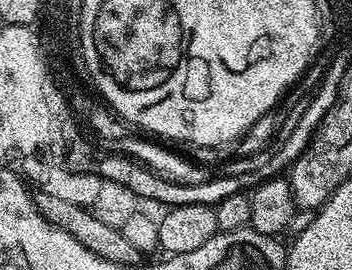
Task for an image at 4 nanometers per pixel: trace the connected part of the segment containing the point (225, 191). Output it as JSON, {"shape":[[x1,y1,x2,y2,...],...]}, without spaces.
{"shape":[[305,111,305,114,302,114,299,118,296,128,288,136,291,139,291,144,280,143,271,152,275,160,271,160,271,164,267,164,267,168,256,167,252,172,239,172,236,176,215,176,212,180,200,179,198,182,180,182,140,164,138,160,132,157,122,154,103,154,107,156,99,156,96,159,96,168,93,172,100,175,102,179,109,179,112,182,120,183,121,186,128,187,133,194,139,194,142,198,156,199,159,203,170,206,176,204,210,204,214,206,225,198,229,198,229,194,254,189,256,184,271,179,267,172,270,172,273,178,278,177,280,174,277,173,275,168,281,172,290,169,291,165,295,163,295,159,307,149,311,135,315,133,315,127,320,122,319,112]]}

